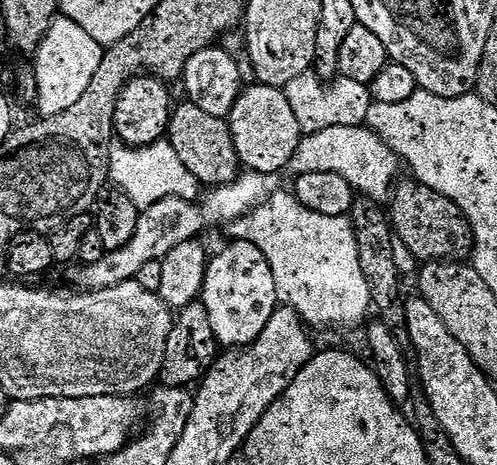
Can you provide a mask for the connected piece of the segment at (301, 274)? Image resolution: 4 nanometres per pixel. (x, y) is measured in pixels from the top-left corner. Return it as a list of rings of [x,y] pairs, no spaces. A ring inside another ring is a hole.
[[[278,191],[265,205],[231,222],[226,232],[229,238],[254,243],[266,255],[270,271],[274,271],[277,298],[298,311],[309,326],[356,325],[373,308],[348,217],[318,215],[318,211],[302,207],[295,192]]]

